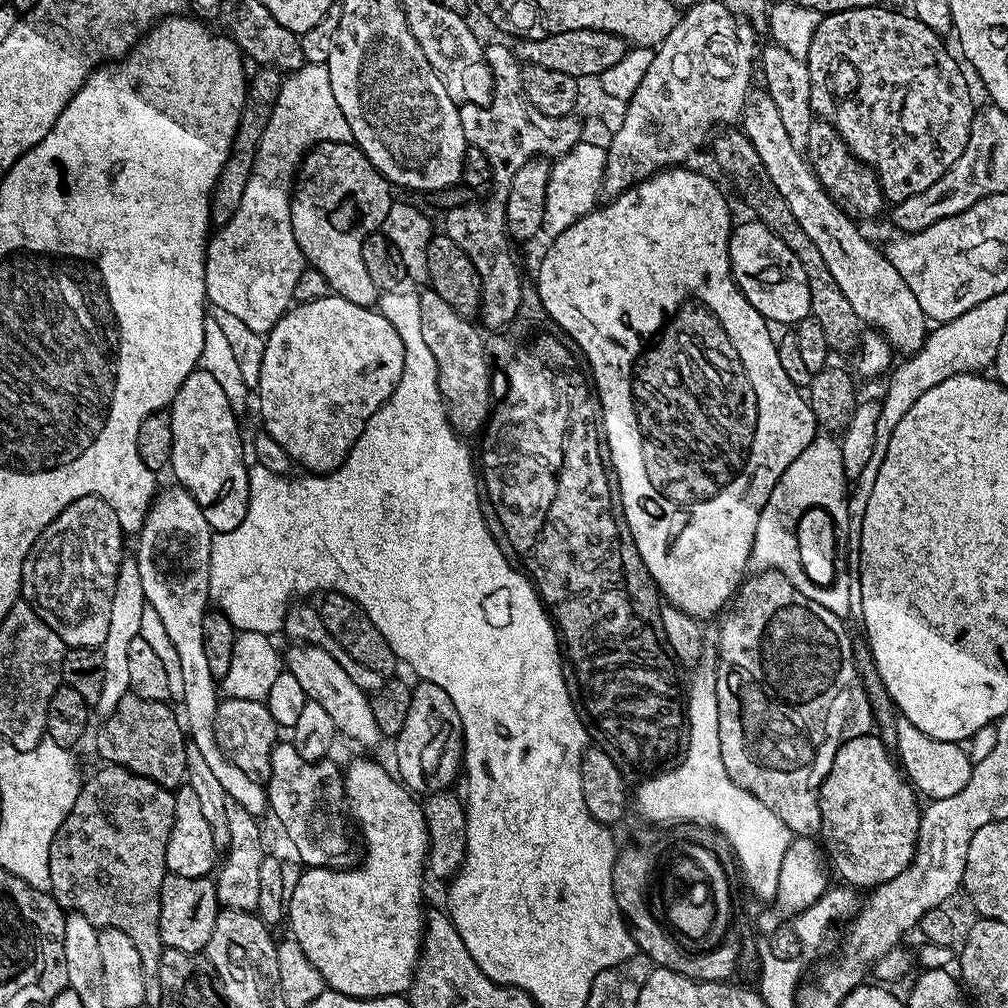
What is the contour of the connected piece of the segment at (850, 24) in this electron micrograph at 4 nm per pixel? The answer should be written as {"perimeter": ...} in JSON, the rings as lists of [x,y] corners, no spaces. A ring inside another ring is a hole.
{"perimeter":[[[873,6],[870,8],[855,8],[854,10],[827,13],[821,19],[818,30],[814,30],[814,38],[810,42],[810,50],[806,57],[806,63],[808,73],[810,74],[812,111],[819,119],[827,120],[829,123],[836,125],[837,134],[844,139],[855,159],[863,161],[877,172],[877,178],[880,180],[885,201],[888,202],[905,200],[910,198],[910,194],[922,194],[922,190],[934,186],[934,182],[938,182],[938,178],[942,178],[942,174],[946,174],[946,170],[950,170],[950,166],[954,166],[954,162],[958,162],[958,154],[962,154],[962,150],[968,144],[970,122],[972,121],[972,113],[974,111],[972,92],[968,89],[968,80],[964,77],[963,70],[960,69],[961,61],[959,59],[956,61],[948,53],[947,46],[940,40],[943,40],[941,33],[930,30],[930,26],[923,24],[915,14],[909,14],[904,10],[893,10],[887,6],[880,6],[880,8],[879,6]],[[840,72],[844,72],[845,78],[852,81],[841,86],[839,96],[838,93],[832,92],[832,88],[839,86]]]}

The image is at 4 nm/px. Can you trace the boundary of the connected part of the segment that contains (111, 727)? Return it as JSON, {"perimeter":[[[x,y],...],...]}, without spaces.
{"perimeter":[[[127,695],[114,706],[114,710],[109,716],[103,717],[100,729],[96,732],[96,752],[101,757],[101,761],[117,764],[126,770],[130,770],[139,776],[150,778],[158,782],[163,788],[177,789],[185,783],[188,774],[188,759],[186,750],[190,747],[186,739],[185,729],[181,721],[176,721],[176,716],[172,713],[173,705],[163,700],[151,700],[141,696]]]}

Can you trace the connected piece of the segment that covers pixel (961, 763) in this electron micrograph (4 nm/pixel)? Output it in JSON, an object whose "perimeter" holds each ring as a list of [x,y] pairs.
{"perimeter":[[[903,718],[896,720],[896,728],[897,744],[894,750],[897,755],[900,754],[899,767],[908,783],[921,797],[928,796],[924,798],[929,801],[950,798],[950,794],[958,794],[958,790],[962,790],[962,786],[970,782],[974,761],[959,743],[930,738],[930,734],[922,734],[918,726]]]}

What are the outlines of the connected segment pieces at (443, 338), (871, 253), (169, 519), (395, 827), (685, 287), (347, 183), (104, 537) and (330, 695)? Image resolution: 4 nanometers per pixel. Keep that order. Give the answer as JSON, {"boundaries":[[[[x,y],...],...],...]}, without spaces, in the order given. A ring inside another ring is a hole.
{"boundaries":[[[[425,290],[419,293],[419,297],[422,339],[430,354],[434,354],[434,362],[438,362],[438,386],[444,399],[444,408],[448,412],[448,421],[457,433],[479,433],[487,425],[494,407],[494,372],[486,355],[485,337],[480,337],[481,329],[476,329],[469,317],[458,314],[450,302],[442,299],[442,294]]],[[[753,87],[748,93],[742,113],[742,131],[745,136],[750,138],[754,150],[758,150],[758,158],[762,158],[764,173],[770,178],[770,182],[778,190],[778,194],[782,194],[782,198],[786,198],[786,206],[790,206],[794,218],[798,218],[802,230],[806,230],[806,234],[812,239],[814,246],[818,246],[818,251],[826,261],[830,274],[834,274],[834,282],[838,282],[838,290],[842,290],[842,294],[846,294],[850,306],[854,306],[854,314],[858,314],[860,321],[869,329],[879,332],[897,353],[917,352],[924,345],[926,317],[922,306],[918,306],[918,298],[914,298],[914,290],[910,290],[910,286],[906,286],[906,278],[902,278],[902,274],[898,274],[898,270],[894,270],[887,255],[881,249],[879,252],[856,229],[857,221],[841,208],[840,204],[829,195],[828,189],[820,183],[820,179],[813,172],[812,165],[808,163],[805,153],[796,148],[794,142],[790,142],[790,134],[786,134],[786,126],[782,126],[782,117],[778,114],[778,106],[774,106],[774,98],[770,98],[770,94],[763,87]]],[[[161,487],[150,505],[146,522],[138,533],[138,540],[140,545],[136,548],[134,559],[142,578],[144,599],[147,607],[158,614],[174,650],[178,650],[184,687],[184,696],[180,702],[186,714],[184,724],[191,747],[196,748],[205,763],[208,763],[229,799],[245,807],[252,816],[263,817],[269,809],[267,789],[230,763],[218,746],[214,734],[220,690],[217,677],[212,675],[207,663],[206,650],[202,647],[202,622],[210,610],[208,591],[210,550],[214,543],[212,527],[206,522],[206,514],[202,514],[198,502],[194,502],[185,488]]],[[[352,760],[348,764],[348,768],[346,766],[343,769],[345,798],[347,807],[350,809],[351,819],[360,820],[360,832],[368,839],[368,853],[364,856],[364,865],[361,868],[348,868],[345,872],[339,872],[341,869],[336,866],[304,870],[304,873],[297,878],[296,884],[294,880],[291,885],[286,913],[286,924],[292,927],[291,939],[296,940],[298,946],[302,946],[302,954],[306,954],[306,958],[312,963],[314,970],[318,970],[318,974],[322,974],[325,985],[331,991],[341,992],[347,996],[357,996],[363,1000],[369,1000],[375,996],[399,996],[407,993],[416,973],[416,961],[420,958],[420,941],[424,935],[426,919],[426,908],[420,905],[424,900],[424,876],[426,877],[428,862],[428,831],[426,830],[424,809],[421,801],[405,788],[389,769],[388,772],[382,765],[375,764],[372,760]]],[[[668,166],[663,170],[657,170],[647,178],[627,188],[620,195],[611,197],[607,201],[608,205],[605,208],[603,206],[593,208],[578,222],[574,222],[574,226],[570,226],[570,230],[562,230],[562,234],[555,236],[549,243],[552,245],[545,250],[544,257],[540,260],[540,273],[534,277],[534,283],[536,289],[540,291],[540,297],[550,314],[550,318],[554,318],[554,322],[558,322],[558,326],[562,330],[566,330],[566,334],[570,334],[570,338],[574,338],[574,342],[578,342],[578,346],[584,352],[584,357],[588,359],[588,364],[592,368],[592,378],[596,381],[597,392],[600,393],[600,410],[604,421],[604,435],[608,437],[608,455],[612,457],[614,480],[620,490],[620,501],[624,507],[624,517],[630,526],[632,541],[634,546],[638,546],[638,554],[642,554],[642,562],[646,566],[646,570],[652,575],[652,580],[655,582],[661,597],[667,603],[682,609],[692,617],[702,618],[702,616],[712,616],[716,611],[719,613],[735,597],[737,588],[740,587],[750,568],[748,559],[754,546],[754,530],[758,530],[758,518],[762,514],[762,510],[766,506],[766,502],[770,498],[778,478],[782,478],[786,466],[790,466],[792,458],[800,453],[801,448],[808,445],[808,441],[812,436],[812,433],[810,433],[812,420],[805,393],[800,390],[794,390],[790,378],[786,378],[786,370],[782,370],[782,362],[778,362],[776,340],[774,335],[772,336],[771,330],[773,331],[773,329],[770,327],[769,321],[764,319],[761,312],[754,310],[754,306],[750,306],[750,302],[740,292],[740,287],[738,287],[736,281],[732,279],[732,263],[728,257],[728,240],[732,236],[734,219],[732,220],[732,212],[728,209],[728,200],[720,193],[719,186],[710,177],[703,176],[702,173],[695,172],[694,169],[688,167],[692,166]]],[[[322,142],[300,161],[290,206],[294,238],[305,261],[322,272],[331,291],[354,306],[370,308],[377,303],[378,289],[362,263],[362,242],[381,227],[394,203],[392,192],[393,185],[355,143]]],[[[87,496],[70,502],[70,506],[61,510],[58,518],[54,518],[54,522],[50,522],[50,526],[46,526],[34,542],[22,566],[20,595],[68,648],[100,648],[106,642],[106,630],[110,630],[110,610],[114,606],[116,575],[120,563],[126,559],[124,540],[126,533],[120,529],[118,514],[114,514],[102,498]]],[[[292,646],[288,652],[288,660],[286,656],[286,670],[294,674],[294,678],[298,678],[308,699],[318,702],[330,714],[341,737],[345,736],[364,748],[372,748],[376,743],[381,743],[382,737],[378,722],[374,722],[369,693],[358,690],[358,686],[354,686],[353,680],[346,675],[346,670],[342,670],[342,666],[338,666],[338,662],[334,662],[334,658],[326,654],[326,650],[311,646]]]]}

